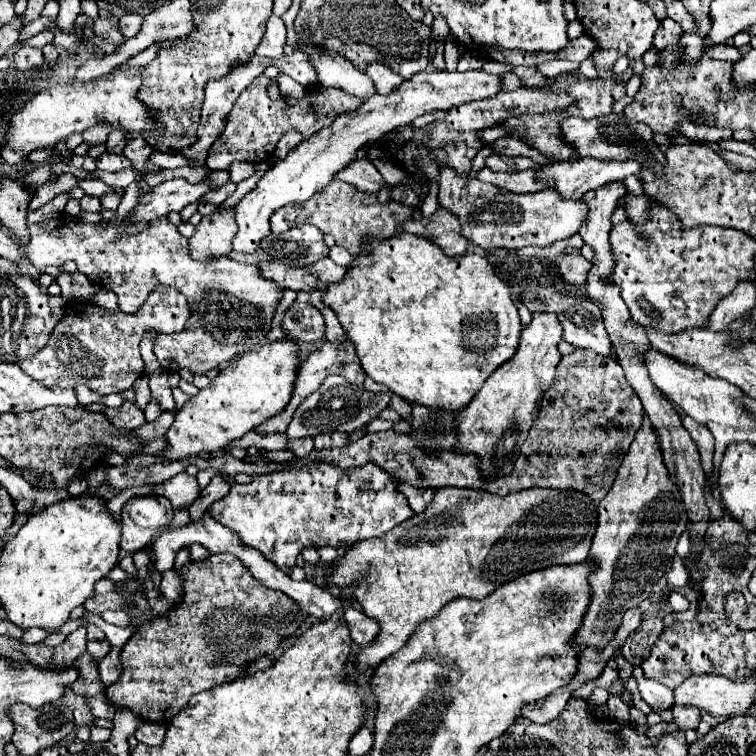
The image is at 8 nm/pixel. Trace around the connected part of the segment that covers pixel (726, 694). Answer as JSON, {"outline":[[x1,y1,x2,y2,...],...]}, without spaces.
{"outline":[[693,675,673,689,675,705,693,705,713,717,735,717,753,705,753,683,733,683,719,675]]}

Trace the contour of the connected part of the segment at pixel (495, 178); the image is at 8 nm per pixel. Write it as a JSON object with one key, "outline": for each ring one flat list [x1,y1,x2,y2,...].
{"outline":[[483,167,479,173,477,173,477,179,485,181,485,183,491,183,503,191,509,191,509,193,535,193,535,191,541,191,545,187,549,187,549,183,537,183,533,179,533,171,521,171,521,173,495,173,491,171,489,167]]}

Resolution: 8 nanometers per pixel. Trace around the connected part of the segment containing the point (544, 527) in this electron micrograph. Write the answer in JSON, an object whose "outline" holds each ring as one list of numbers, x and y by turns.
{"outline":[[439,487,439,489,435,489,433,499,429,501,429,505,425,507,423,513,413,515,411,519,403,521,401,527,393,527,393,531,381,535,381,539,367,539,365,543,357,543,357,547,353,547,353,551,347,551,347,553,337,557,335,573,331,571,331,575,327,577,327,581,335,583,337,587,345,587,345,585,357,581,359,585,357,585,355,595,353,595,355,601,361,603,365,615,369,615,369,617,373,617,373,619,377,619,381,623,381,635,377,637,377,643,361,649,361,653,357,655,355,661,359,663,359,667,379,665,383,659,387,659,389,655,393,655,395,651,399,651,407,643,407,639,415,633,419,623,429,621,435,615,439,615,437,611,441,611,453,599,459,599,459,597,483,599,491,591,495,591,499,585,509,583,509,581,513,581,513,579,517,579,517,577,521,577,525,573,531,573,531,571,537,571,537,569,545,569,545,567,551,567,551,565,571,565,571,563,585,561,589,557,589,549,591,549,591,541,593,541,595,529,597,529,597,507,595,507,593,499,589,499,589,495,585,495,581,491,559,491,559,489,533,487,533,489,523,489,523,491,515,491,515,493,509,493,509,495,501,497,501,495,489,493,485,489,465,489,465,487]]}

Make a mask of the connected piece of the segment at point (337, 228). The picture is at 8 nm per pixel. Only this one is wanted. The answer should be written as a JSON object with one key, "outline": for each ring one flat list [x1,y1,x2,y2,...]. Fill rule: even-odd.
{"outline":[[333,179,325,189,317,191,317,195,309,197,307,201,303,203,295,203,295,205,285,205,281,209,277,209,271,217,271,231,273,233,283,233,291,227,299,227,299,225,315,225,319,227,323,233,329,233,335,237,335,243,337,245,345,245,345,249,351,253,351,255,359,255,361,247,359,247,359,239,363,235,373,235,373,237,391,237,397,233,399,225,405,223,407,219,413,219,413,207,407,207,403,203,397,203,397,201,389,201,389,203,379,203,377,201,377,195,373,193,365,193,365,191,359,191,357,187,345,183,345,181,339,181,339,179],[329,189,341,189,339,195,335,193,331,197,331,191]]}

